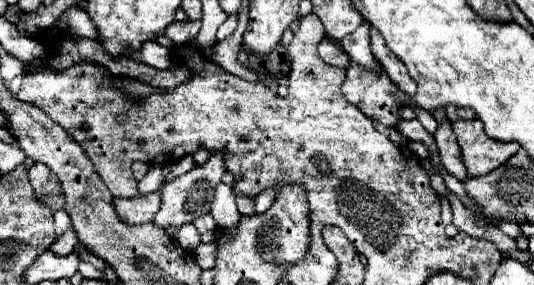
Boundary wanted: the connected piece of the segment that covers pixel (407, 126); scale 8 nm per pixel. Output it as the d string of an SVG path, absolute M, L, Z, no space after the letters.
M400 120L400 122L396 124L396 128L398 128L400 132L404 132L404 136L410 138L410 140L426 142L426 144L430 146L430 150L432 150L432 160L434 160L436 164L440 164L436 142L434 142L434 138L430 138L430 134L424 130L424 126L420 124L420 120Z

